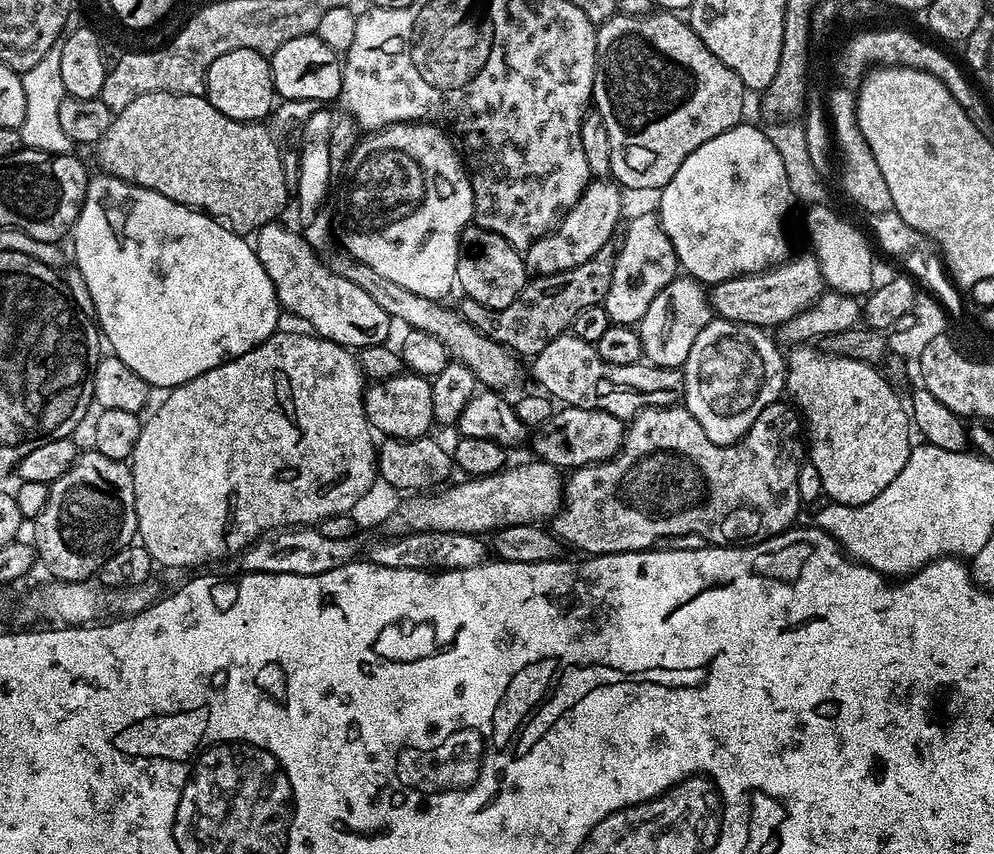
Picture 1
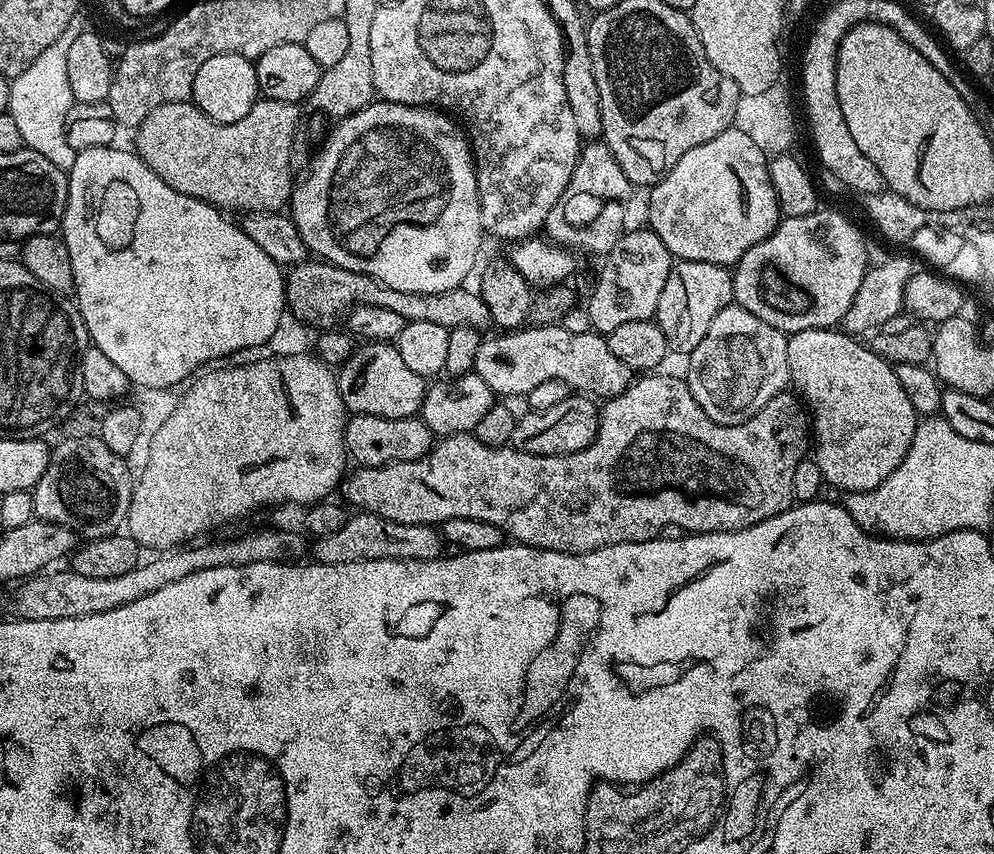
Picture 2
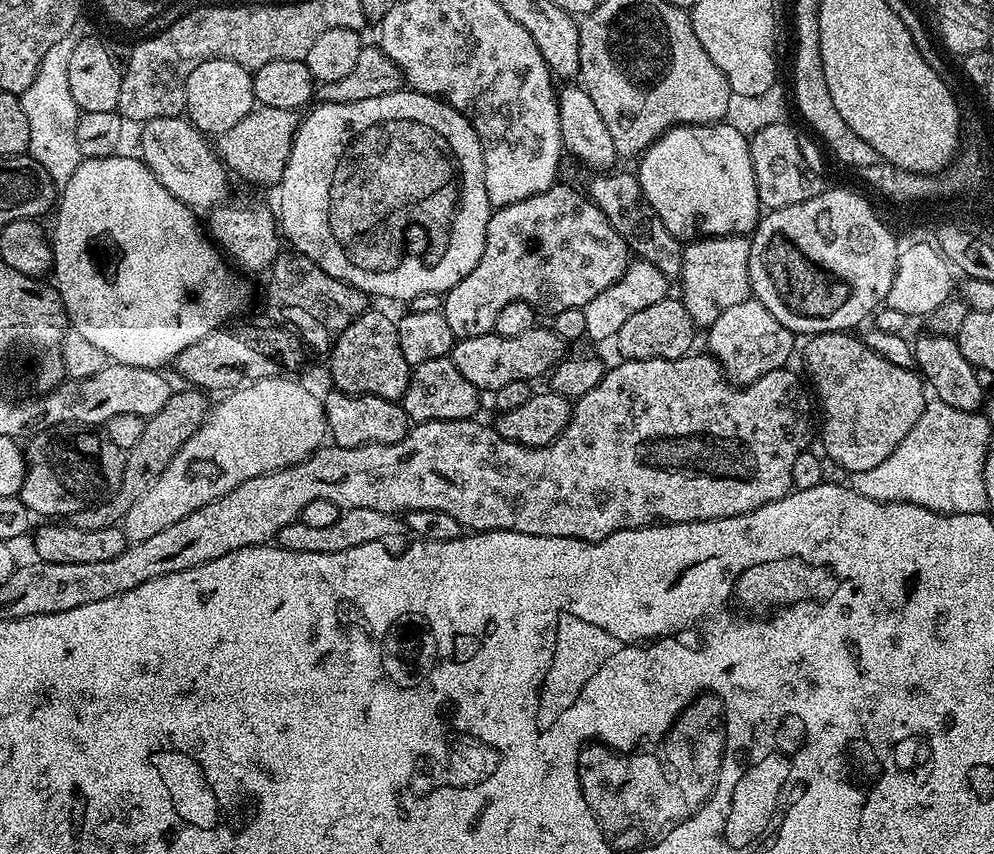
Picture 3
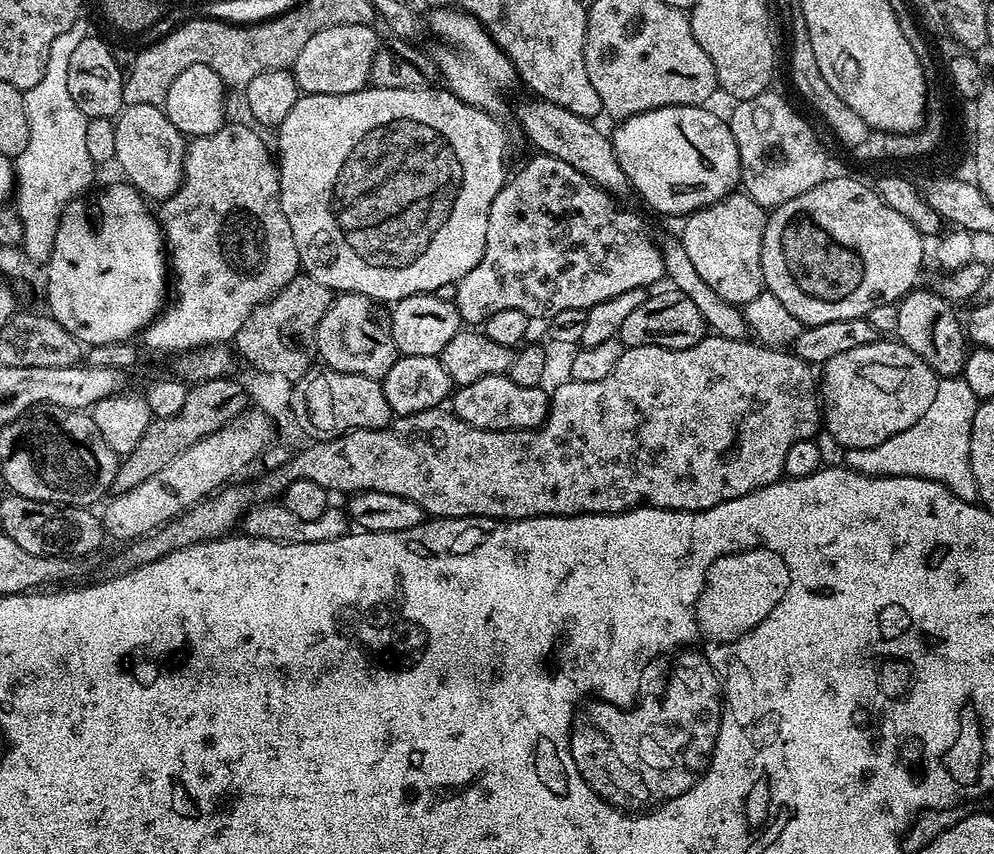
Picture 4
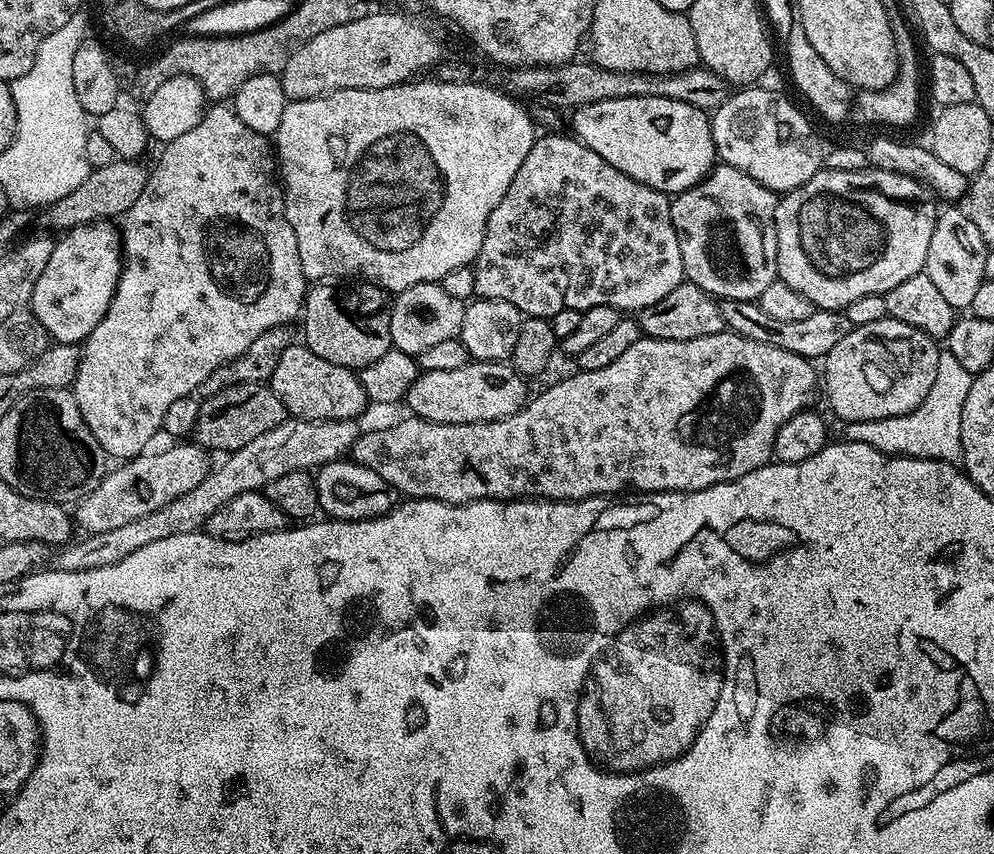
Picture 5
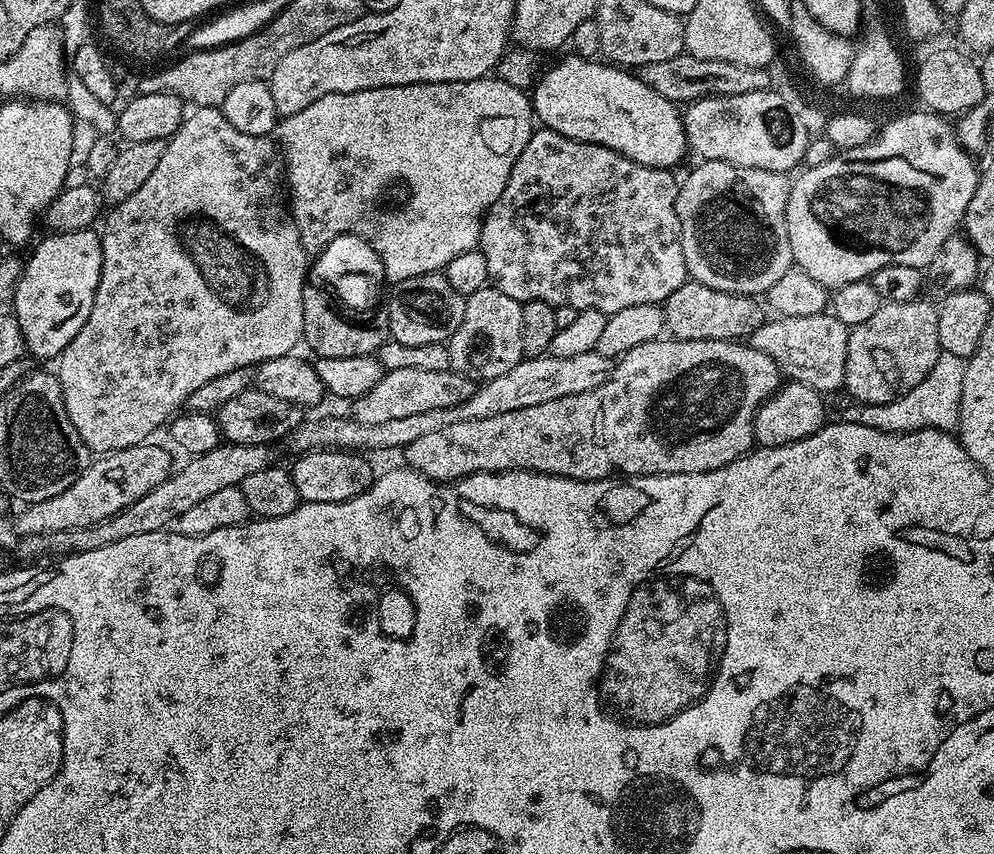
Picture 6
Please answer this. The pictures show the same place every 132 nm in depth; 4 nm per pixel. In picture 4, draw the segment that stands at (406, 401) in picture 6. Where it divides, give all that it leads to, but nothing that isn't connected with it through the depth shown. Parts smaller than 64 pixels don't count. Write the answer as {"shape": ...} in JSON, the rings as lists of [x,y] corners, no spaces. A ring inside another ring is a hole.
{"shape":[[[507,374],[478,378],[478,382],[461,384],[450,397],[450,411],[471,428],[481,428],[491,432],[509,432],[539,428],[548,417],[550,396],[543,387],[531,388],[510,382]]]}

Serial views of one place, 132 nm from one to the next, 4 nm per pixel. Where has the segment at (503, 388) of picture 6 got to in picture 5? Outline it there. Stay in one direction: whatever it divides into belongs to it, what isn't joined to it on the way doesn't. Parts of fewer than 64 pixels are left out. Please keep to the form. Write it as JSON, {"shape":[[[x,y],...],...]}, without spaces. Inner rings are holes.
{"shape":[[[285,418],[281,424],[274,426],[274,430],[266,430],[266,434],[258,434],[258,438],[254,438],[254,442],[246,442],[246,446],[242,446],[242,450],[225,455],[221,459],[224,461],[217,468],[215,465],[209,471],[208,476],[202,478],[202,482],[198,482],[198,486],[194,486],[194,490],[186,490],[186,494],[174,498],[174,502],[166,502],[166,506],[162,506],[150,514],[142,514],[142,518],[134,518],[134,522],[126,522],[126,526],[118,526],[118,530],[94,532],[80,538],[84,540],[78,541],[79,539],[77,539],[75,542],[61,547],[57,551],[60,552],[57,556],[55,553],[54,566],[58,570],[90,570],[98,566],[117,564],[122,562],[122,558],[126,558],[126,554],[134,554],[134,550],[142,550],[142,546],[150,546],[150,542],[159,542],[162,538],[174,538],[174,534],[201,531],[206,518],[210,518],[210,514],[214,514],[214,510],[218,510],[218,506],[226,506],[226,502],[230,502],[230,498],[235,498],[238,494],[261,491],[270,482],[274,482],[274,478],[282,478],[282,474],[315,470],[324,464],[329,464],[332,460],[339,460],[345,454],[351,453],[352,443],[360,437],[361,433],[361,429],[356,426],[358,426],[356,420]]]}

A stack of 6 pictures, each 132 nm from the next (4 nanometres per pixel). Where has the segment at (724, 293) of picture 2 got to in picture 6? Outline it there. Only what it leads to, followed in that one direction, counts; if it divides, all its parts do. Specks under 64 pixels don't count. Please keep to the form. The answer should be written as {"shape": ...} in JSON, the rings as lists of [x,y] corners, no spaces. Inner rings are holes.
{"shape":[[[705,160],[697,165],[685,180],[683,177],[679,181],[676,199],[682,254],[686,254],[688,275],[714,290],[763,297],[786,270],[794,267],[786,230],[786,202],[792,189],[789,177],[783,172],[743,168],[721,160]]]}

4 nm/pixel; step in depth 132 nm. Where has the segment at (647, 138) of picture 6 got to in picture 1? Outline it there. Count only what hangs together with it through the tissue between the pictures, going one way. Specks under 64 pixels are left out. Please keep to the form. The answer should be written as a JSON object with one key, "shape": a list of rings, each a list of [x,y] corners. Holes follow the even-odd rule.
{"shape":[[[741,122],[730,130],[718,134],[718,138],[710,138],[710,142],[702,142],[702,146],[698,146],[698,150],[694,150],[694,154],[690,154],[690,158],[686,158],[686,162],[682,162],[682,166],[678,166],[678,174],[674,174],[674,178],[670,178],[670,182],[665,188],[659,189],[658,196],[660,196],[658,215],[674,246],[679,267],[693,280],[698,280],[705,286],[721,284],[723,280],[729,280],[735,276],[753,276],[755,272],[764,272],[767,268],[774,268],[777,264],[783,264],[785,260],[789,259],[788,232],[784,227],[788,224],[788,215],[792,212],[794,199],[789,179],[786,176],[786,169],[782,164],[782,157],[763,127],[755,128],[752,124]]]}

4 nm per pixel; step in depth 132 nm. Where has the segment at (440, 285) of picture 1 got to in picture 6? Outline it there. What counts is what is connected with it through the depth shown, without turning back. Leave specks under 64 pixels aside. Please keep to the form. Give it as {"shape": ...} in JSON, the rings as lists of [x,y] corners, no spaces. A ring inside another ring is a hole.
{"shape":[[[485,78],[483,80],[471,80],[470,82],[434,82],[433,84],[407,84],[406,86],[382,86],[374,90],[358,90],[350,94],[326,94],[326,98],[318,98],[318,102],[310,102],[310,106],[306,106],[306,110],[298,110],[298,114],[290,114],[283,117],[278,124],[278,144],[282,149],[282,159],[286,169],[286,188],[290,193],[290,211],[292,220],[298,226],[298,234],[302,238],[302,246],[305,252],[315,254],[322,251],[326,245],[336,236],[357,236],[366,241],[370,246],[374,246],[374,250],[378,254],[378,258],[382,258],[382,266],[384,267],[384,279],[388,282],[405,280],[406,278],[418,278],[418,274],[430,274],[431,272],[439,272],[447,269],[448,264],[458,258],[458,254],[473,251],[480,243],[480,231],[484,225],[484,216],[490,210],[490,206],[494,206],[494,202],[502,194],[502,190],[506,186],[506,182],[510,178],[510,170],[514,170],[514,162],[518,162],[518,154],[522,154],[522,150],[526,146],[526,142],[532,137],[534,131],[534,113],[532,111],[531,99],[526,95],[525,89],[515,88],[506,82],[495,78]]]}

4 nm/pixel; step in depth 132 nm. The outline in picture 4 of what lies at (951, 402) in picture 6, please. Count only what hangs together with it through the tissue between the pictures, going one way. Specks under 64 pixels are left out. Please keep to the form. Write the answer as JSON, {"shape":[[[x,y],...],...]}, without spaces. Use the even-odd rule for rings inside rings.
{"shape":[[[940,378],[936,382],[934,402],[910,430],[878,442],[869,448],[849,448],[844,454],[843,467],[867,476],[913,476],[926,478],[946,486],[963,500],[975,501],[976,483],[970,466],[970,430],[977,406],[976,395],[963,378]]]}

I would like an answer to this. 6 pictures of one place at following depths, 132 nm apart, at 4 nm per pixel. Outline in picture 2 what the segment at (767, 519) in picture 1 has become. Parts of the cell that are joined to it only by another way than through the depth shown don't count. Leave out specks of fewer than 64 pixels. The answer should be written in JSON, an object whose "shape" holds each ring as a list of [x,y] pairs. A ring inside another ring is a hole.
{"shape":[[[644,374],[633,379],[625,392],[617,396],[605,399],[600,408],[600,425],[596,431],[594,442],[574,454],[562,454],[561,456],[539,456],[538,454],[526,454],[522,450],[511,446],[495,448],[486,446],[486,442],[478,442],[475,434],[466,432],[453,432],[452,435],[437,439],[432,448],[414,462],[394,462],[377,468],[355,469],[356,473],[345,475],[342,481],[343,499],[349,505],[357,504],[357,509],[372,512],[387,520],[393,520],[399,524],[430,524],[439,526],[450,518],[478,518],[478,522],[490,522],[490,526],[498,526],[498,530],[504,532],[505,537],[511,538],[515,543],[525,544],[531,548],[542,550],[554,550],[566,554],[586,554],[599,548],[605,548],[611,544],[625,544],[626,542],[646,542],[655,540],[665,530],[683,530],[688,534],[697,532],[733,532],[754,526],[774,514],[782,514],[787,508],[792,507],[794,497],[794,469],[798,462],[806,458],[810,448],[810,416],[806,411],[799,395],[785,390],[776,395],[758,414],[754,414],[746,422],[726,426],[714,422],[698,406],[694,400],[694,394],[690,394],[687,379],[676,376],[656,376],[660,374]]]}

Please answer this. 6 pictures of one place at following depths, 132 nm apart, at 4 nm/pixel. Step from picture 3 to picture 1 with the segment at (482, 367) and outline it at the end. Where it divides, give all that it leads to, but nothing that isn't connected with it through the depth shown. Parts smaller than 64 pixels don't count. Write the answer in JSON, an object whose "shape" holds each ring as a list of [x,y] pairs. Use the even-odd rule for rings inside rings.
{"shape":[[[565,334],[554,338],[538,355],[531,357],[532,376],[541,384],[543,391],[553,401],[569,408],[585,408],[586,410],[602,410],[606,414],[614,414],[618,419],[628,422],[646,408],[671,408],[677,403],[684,391],[684,373],[678,368],[657,368],[647,362],[630,366],[614,366],[606,362],[598,354],[595,344],[583,341],[573,334]]]}

